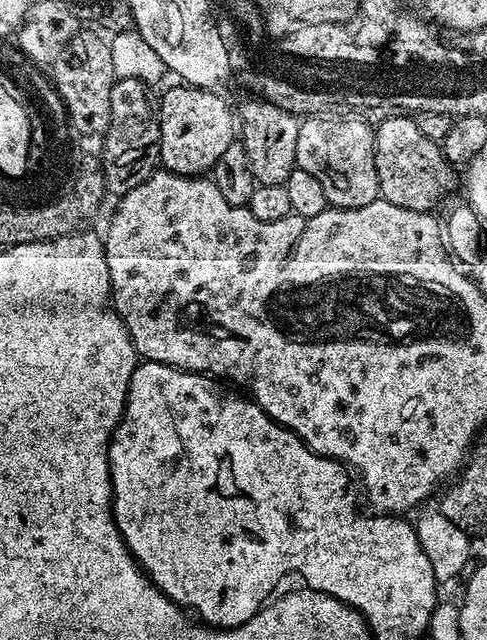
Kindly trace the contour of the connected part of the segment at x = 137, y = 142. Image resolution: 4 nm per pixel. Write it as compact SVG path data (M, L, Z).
M127 77L117 78L112 87L110 107L113 124L106 142L106 178L113 195L121 195L132 191L132 187L140 187L140 183L144 183L144 179L148 179L155 172L160 161L158 115L155 106L150 106L146 89L147 82Z

